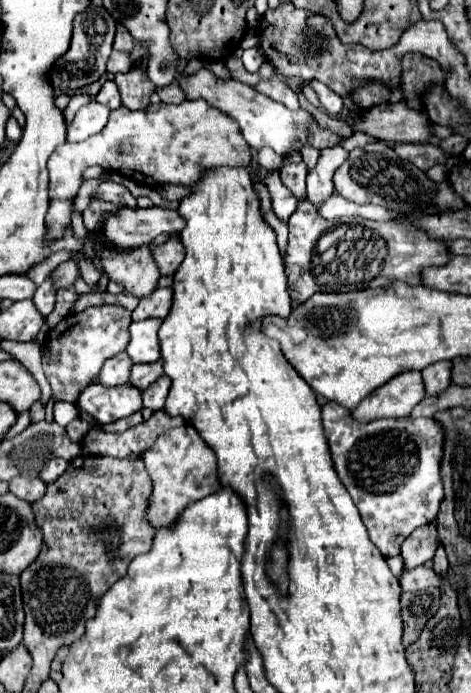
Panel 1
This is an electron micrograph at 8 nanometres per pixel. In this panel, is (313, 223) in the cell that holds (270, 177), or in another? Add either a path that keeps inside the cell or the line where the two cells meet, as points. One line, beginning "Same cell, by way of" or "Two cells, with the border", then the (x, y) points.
Two cells, with the border (289, 224), (291, 214), (293, 214), (293, 212), (297, 210), (300, 201)

